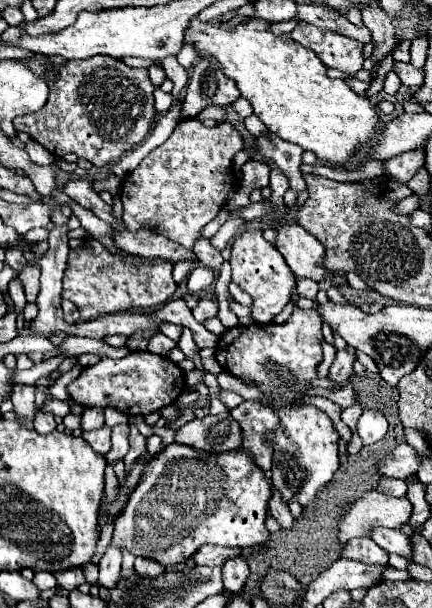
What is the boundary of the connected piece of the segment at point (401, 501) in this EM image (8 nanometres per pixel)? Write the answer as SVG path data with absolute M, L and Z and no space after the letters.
M375 490L367 492L353 504L353 508L347 510L347 514L339 522L337 540L341 550L349 540L365 538L375 528L399 528L409 520L411 510L413 506L405 496L393 498Z

